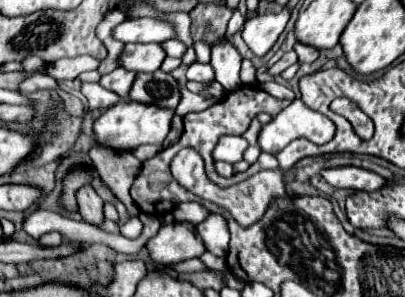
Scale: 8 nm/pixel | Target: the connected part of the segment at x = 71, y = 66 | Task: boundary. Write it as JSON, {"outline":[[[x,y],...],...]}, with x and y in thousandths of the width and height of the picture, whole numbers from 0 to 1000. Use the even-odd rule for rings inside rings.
{"outline":[[[220,185],[193,189],[178,199],[148,199],[116,219],[116,246],[138,269],[185,266],[200,242],[237,236],[249,205]]]}

